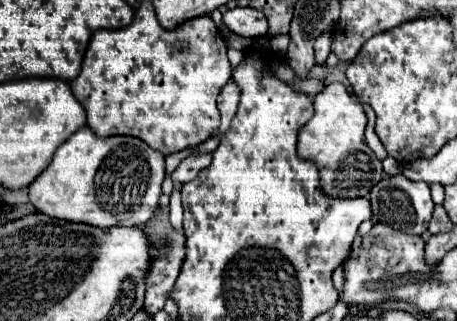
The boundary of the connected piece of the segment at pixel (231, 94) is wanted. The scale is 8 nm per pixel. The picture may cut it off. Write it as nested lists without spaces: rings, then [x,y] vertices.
[[[230,79],[228,85],[222,89],[222,93],[218,95],[218,109],[220,109],[220,115],[222,115],[222,123],[220,123],[220,127],[216,129],[216,137],[228,131],[230,121],[232,121],[232,117],[236,115],[238,101],[240,101],[238,87],[236,87],[236,83]]]

